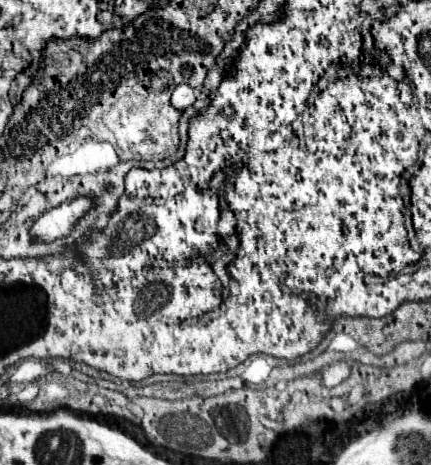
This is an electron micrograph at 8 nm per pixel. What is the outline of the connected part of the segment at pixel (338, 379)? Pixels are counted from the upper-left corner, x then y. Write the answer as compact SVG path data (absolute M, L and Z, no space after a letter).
M336 361L336 363L332 363L332 365L328 365L328 367L324 367L320 371L322 385L328 387L328 389L332 389L332 387L340 385L342 381L346 381L348 375L350 375L350 371L352 371L352 367L350 367L348 361Z

